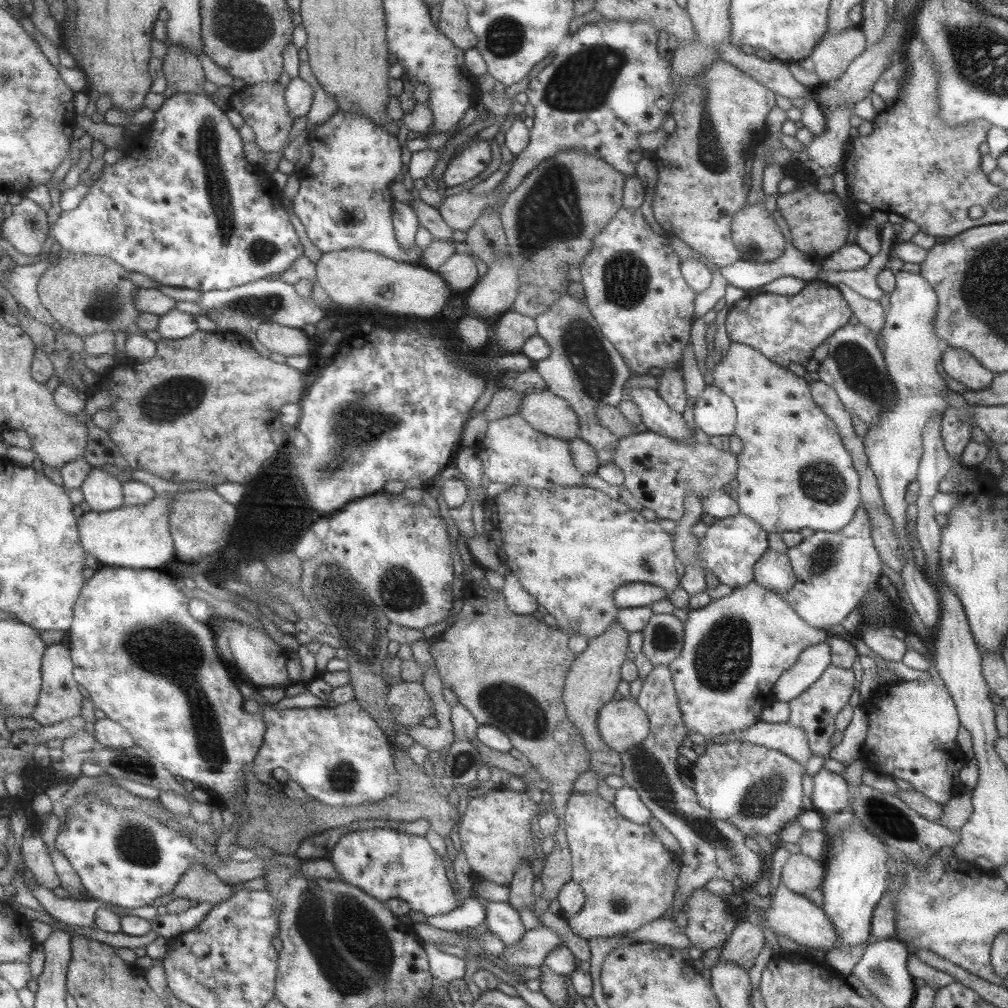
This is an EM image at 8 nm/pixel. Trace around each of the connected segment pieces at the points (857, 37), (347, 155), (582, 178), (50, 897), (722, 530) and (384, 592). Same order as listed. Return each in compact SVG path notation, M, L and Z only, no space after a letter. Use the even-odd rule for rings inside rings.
M849 26L838 34L825 34L808 56L814 73L822 84L830 84L839 78L866 47L866 38L859 26Z
M337 111L333 114L333 116L327 118L325 122L317 124L315 128L311 128L306 140L308 140L309 149L311 149L311 162L309 162L305 168L297 172L299 177L299 188L297 189L297 194L295 194L294 198L291 199L291 202L293 203L292 212L295 216L297 216L297 219L301 221L301 225L305 227L305 233L307 233L307 237L309 238L311 244L313 244L313 246L322 253L357 248L369 252L375 252L381 256L386 256L387 258L391 258L396 261L411 263L413 265L419 264L419 266L421 266L422 252L417 248L416 244L406 250L399 248L399 244L397 244L392 228L391 216L394 200L389 193L389 185L392 184L393 180L400 173L399 171L401 171L402 166L401 148L399 147L399 142L397 142L397 136L393 136L385 132L385 129L381 129L377 127L377 125L373 125L369 119L361 117L361 115L345 115L345 113Z
M571 150L541 161L508 193L497 213L518 280L511 310L535 318L568 292L567 268L580 266L593 238L622 207L624 180L603 160Z
M27 882L25 884L34 896L36 904L39 904L44 912L47 912L53 919L57 919L67 926L96 928L94 912L103 906L103 901L89 898L78 900L70 896L59 898L56 894L53 894L52 889L45 888L37 882L31 886Z
M737 513L735 516L725 518L715 518L705 531L705 534L699 538L698 558L691 565L685 567L685 574L680 578L681 588L687 595L704 592L707 589L705 581L705 572L711 572L717 578L720 584L728 587L741 587L754 581L753 568L757 559L768 549L767 532L765 532L756 522L753 522L748 516Z
M371 494L330 513L324 548L335 560L334 565L355 578L365 595L391 623L421 631L443 621L453 604L453 562L444 523L439 513L425 507L422 501L413 503L401 494Z

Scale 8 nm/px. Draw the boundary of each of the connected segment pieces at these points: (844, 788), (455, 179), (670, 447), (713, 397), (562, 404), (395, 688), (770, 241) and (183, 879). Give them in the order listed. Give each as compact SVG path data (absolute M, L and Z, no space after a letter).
M819 769L812 776L812 795L810 800L813 809L823 818L833 816L851 801L850 786L840 774L827 769Z
M477 139L451 158L442 173L442 182L447 186L457 186L481 173L491 161L489 141Z
M640 429L637 433L618 439L612 460L624 474L623 486L636 498L642 507L653 510L657 518L676 521L684 511L684 498L688 492L702 496L710 490L722 490L725 484L735 478L738 467L737 457L728 450L712 444L701 444L695 441L678 443L673 439Z
M713 383L705 385L693 405L694 424L708 437L734 432L736 410L733 401Z
M547 389L525 392L517 414L521 415L533 430L563 441L569 442L578 433L575 411L566 400L555 396Z
M399 681L388 685L388 691L385 697L385 704L389 708L389 714L391 714L391 720L395 724L401 724L402 726L417 726L420 724L422 718L427 718L434 713L434 708L429 695L425 692L422 683L420 682L405 682Z
M747 203L729 225L731 241L741 260L771 262L784 251L786 242L762 203Z
M191 863L173 887L173 897L181 897L200 902L210 902L212 906L225 900L234 892L230 885L199 863Z

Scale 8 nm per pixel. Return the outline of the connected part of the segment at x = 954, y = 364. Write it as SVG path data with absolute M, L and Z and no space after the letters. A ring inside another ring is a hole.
M947 347L940 360L945 374L952 380L961 382L971 391L986 389L995 375L982 368L981 364L962 348Z

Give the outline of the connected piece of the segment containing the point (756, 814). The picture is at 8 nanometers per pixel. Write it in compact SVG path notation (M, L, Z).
M740 740L706 745L699 750L689 772L697 804L715 818L730 822L744 836L769 835L779 832L786 824L797 820L803 811L801 774L805 766L778 750Z

